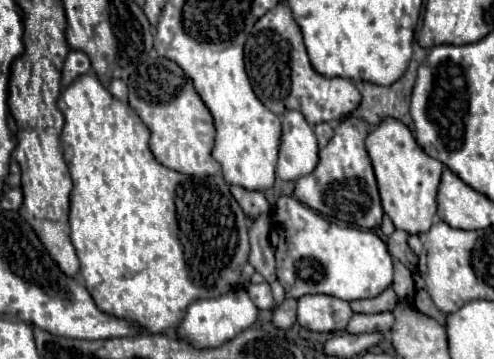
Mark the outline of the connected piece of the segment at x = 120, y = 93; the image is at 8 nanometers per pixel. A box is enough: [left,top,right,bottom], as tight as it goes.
[109,79,128,100]

